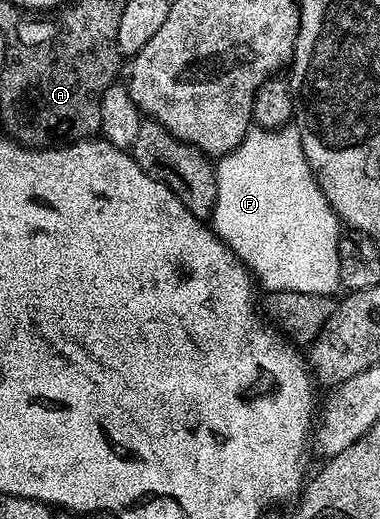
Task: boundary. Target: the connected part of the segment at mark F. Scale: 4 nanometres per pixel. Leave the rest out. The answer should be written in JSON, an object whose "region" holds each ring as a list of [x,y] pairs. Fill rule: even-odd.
{"region":[[[294,126],[268,130],[252,127],[246,138],[228,156],[218,157],[215,164],[217,202],[209,217],[210,227],[220,240],[246,264],[252,277],[267,292],[296,292],[335,296],[340,291],[339,242],[341,221],[325,198],[317,178],[311,173],[299,129]]]}

